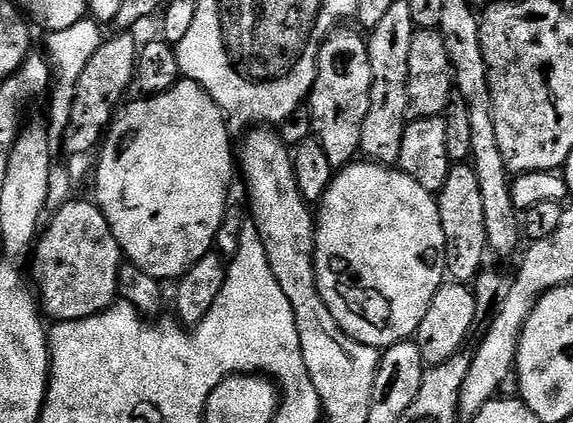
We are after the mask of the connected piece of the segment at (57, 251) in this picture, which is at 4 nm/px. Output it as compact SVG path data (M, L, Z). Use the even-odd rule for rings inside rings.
M66 201L62 207L58 207L52 212L53 220L50 221L46 231L44 228L40 232L35 243L35 250L31 255L31 264L33 263L31 279L35 284L36 294L39 296L40 310L48 318L50 315L51 318L57 319L53 321L58 324L98 315L100 311L112 307L119 299L117 286L119 285L119 269L123 262L123 256L120 245L115 241L115 233L111 233L111 225L105 220L105 215L96 202L73 202Z

